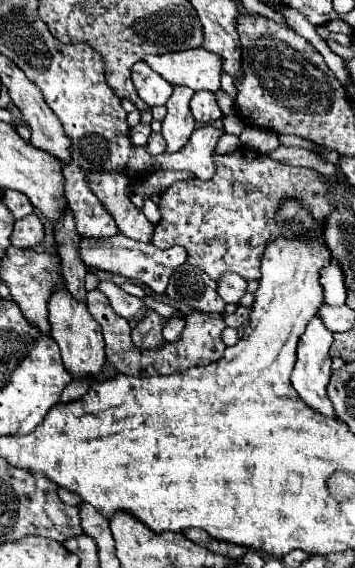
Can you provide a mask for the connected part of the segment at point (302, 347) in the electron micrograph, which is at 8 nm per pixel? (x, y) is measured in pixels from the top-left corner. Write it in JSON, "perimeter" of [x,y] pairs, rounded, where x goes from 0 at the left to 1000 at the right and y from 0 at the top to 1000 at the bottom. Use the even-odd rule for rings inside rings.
{"perimeter":[[[882,560],[865,570],[859,588],[842,595],[837,641],[831,641],[825,658],[820,658],[820,676],[837,687],[837,694],[848,697],[848,704],[876,722],[893,722],[915,736],[949,736],[938,711],[927,708],[927,697],[921,697],[921,676],[927,676],[927,665],[932,665],[932,627],[927,627],[932,602],[938,602],[938,588],[915,577],[915,570],[899,560]]]}

